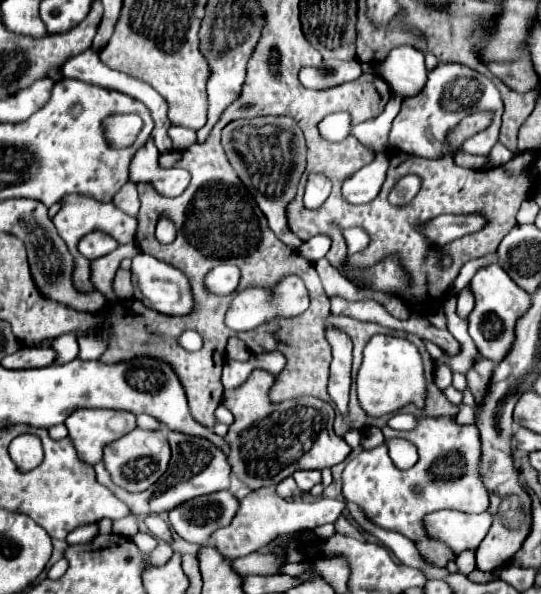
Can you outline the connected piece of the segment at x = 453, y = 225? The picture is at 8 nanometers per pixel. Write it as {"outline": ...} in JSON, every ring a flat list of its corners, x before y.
{"outline":[[444,214,444,216,430,220,426,226,422,226,422,234,434,248,442,248,456,238,462,238,466,234,480,230,482,226,486,226,486,220,480,214,468,214,468,216]]}

